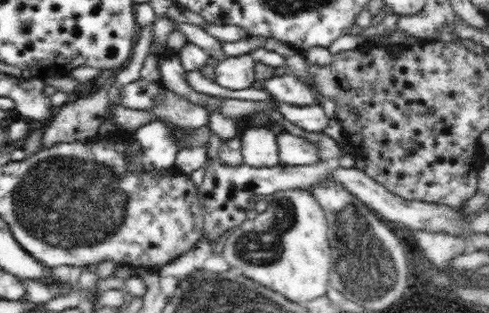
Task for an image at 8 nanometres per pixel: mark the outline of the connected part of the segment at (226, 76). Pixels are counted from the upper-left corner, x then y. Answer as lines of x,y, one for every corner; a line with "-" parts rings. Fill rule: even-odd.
249,55
229,57
215,66
216,83
225,87
239,91
252,87
254,75
252,70
253,59

